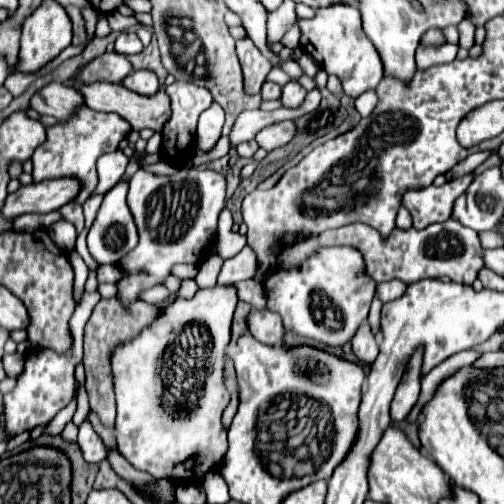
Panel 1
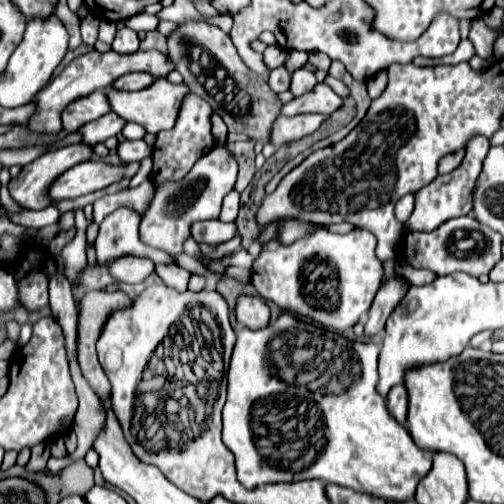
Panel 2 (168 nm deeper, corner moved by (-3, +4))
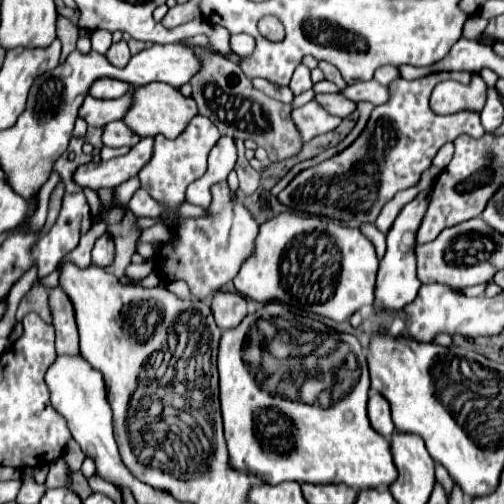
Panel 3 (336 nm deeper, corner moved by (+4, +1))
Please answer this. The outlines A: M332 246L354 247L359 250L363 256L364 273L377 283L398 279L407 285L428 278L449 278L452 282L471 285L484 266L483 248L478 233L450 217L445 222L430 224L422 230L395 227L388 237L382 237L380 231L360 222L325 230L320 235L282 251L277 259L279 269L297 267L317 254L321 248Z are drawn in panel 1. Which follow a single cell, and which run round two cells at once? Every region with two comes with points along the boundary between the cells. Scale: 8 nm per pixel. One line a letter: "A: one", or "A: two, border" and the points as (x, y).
A: one

